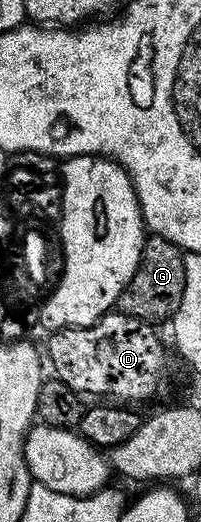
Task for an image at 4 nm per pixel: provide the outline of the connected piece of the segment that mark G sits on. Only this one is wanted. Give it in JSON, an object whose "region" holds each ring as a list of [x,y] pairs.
{"region":[[[148,236],[143,242],[137,271],[133,271],[133,279],[129,279],[119,296],[118,312],[158,326],[159,321],[170,322],[177,307],[181,307],[181,295],[185,295],[184,250],[178,249],[172,241],[164,237]]]}

